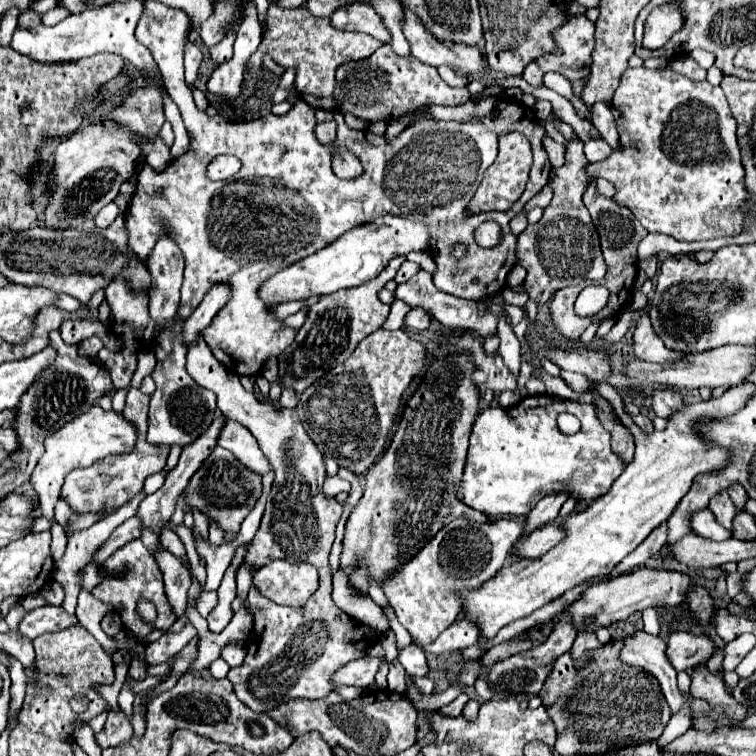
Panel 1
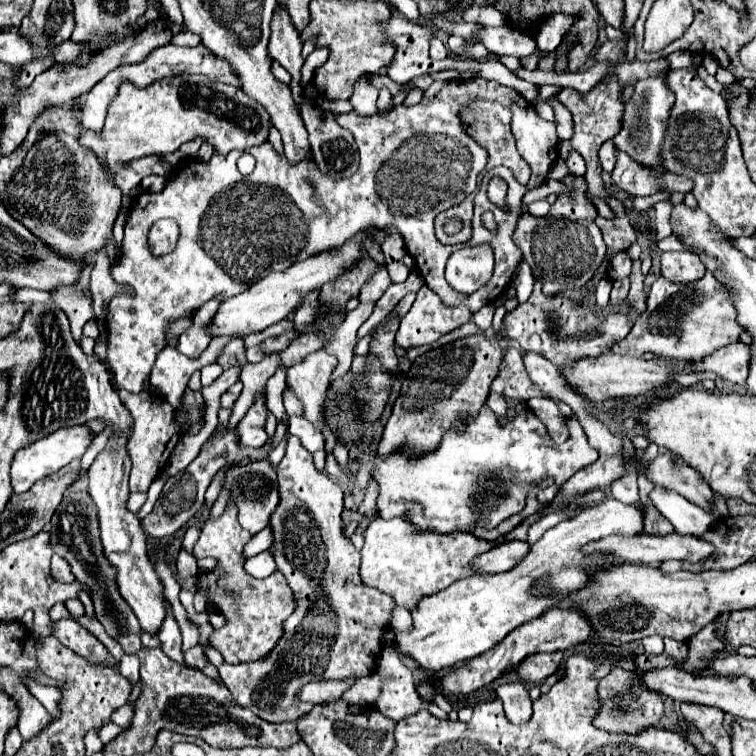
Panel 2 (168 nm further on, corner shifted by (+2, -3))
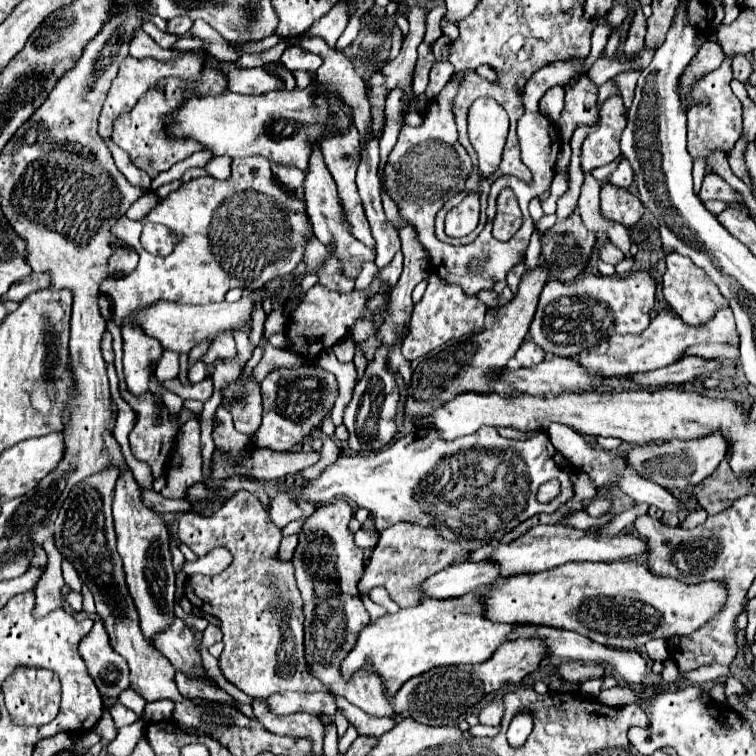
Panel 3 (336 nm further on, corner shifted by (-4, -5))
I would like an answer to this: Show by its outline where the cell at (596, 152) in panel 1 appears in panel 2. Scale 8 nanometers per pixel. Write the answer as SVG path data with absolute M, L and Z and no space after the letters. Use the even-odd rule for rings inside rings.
M607 141L607 143L603 143L603 147L599 149L599 161L601 161L601 165L603 165L603 171L607 171L607 173L611 173L613 171L613 167L615 167L615 143L613 141Z

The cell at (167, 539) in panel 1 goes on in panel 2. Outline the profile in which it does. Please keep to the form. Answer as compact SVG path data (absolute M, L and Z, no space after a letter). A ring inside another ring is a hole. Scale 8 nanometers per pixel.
M181 549L179 555L177 555L177 573L179 573L181 579L187 579L191 575L197 575L195 557L191 553L187 553L185 549Z

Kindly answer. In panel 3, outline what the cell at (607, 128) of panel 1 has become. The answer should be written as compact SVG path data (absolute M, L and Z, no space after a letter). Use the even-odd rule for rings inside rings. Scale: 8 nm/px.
M707 173L703 179L703 187L701 187L701 199L709 201L709 199L721 199L721 201L743 201L741 193L737 193L735 189L731 189L719 175L715 173Z

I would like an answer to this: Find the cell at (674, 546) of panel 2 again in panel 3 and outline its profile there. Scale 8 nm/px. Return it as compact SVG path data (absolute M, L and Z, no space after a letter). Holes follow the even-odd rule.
M537 525L529 529L519 539L499 545L491 555L493 561L501 565L501 575L509 577L513 573L535 573L565 565L569 561L621 561L621 559L639 559L649 553L649 543L643 537L635 535L615 535L615 537L591 537L581 529L561 527L561 525Z

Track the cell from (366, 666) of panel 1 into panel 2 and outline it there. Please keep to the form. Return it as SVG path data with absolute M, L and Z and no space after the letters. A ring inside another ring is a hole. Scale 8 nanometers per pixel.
M345 679L345 681L313 681L307 683L305 687L299 689L297 697L307 703L333 703L337 701L351 685L355 679Z

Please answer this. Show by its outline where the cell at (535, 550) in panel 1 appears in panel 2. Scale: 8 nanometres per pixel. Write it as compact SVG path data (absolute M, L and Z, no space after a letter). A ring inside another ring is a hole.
M523 541L503 543L483 555L477 555L477 559L471 561L471 567L473 567L473 571L485 573L485 575L503 573L503 571L509 571L511 567L515 567L515 563L519 563L519 559L523 559L523 555L527 555L527 551L529 551L529 543L523 543Z

